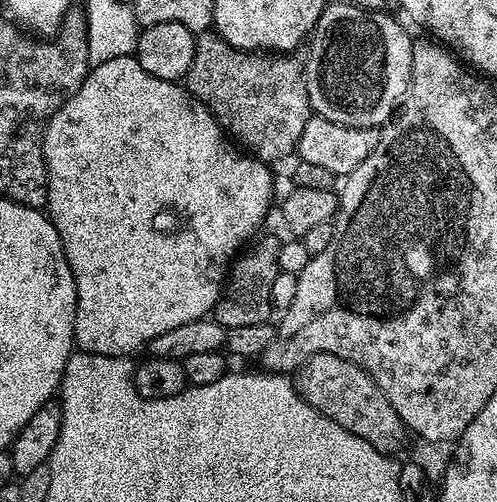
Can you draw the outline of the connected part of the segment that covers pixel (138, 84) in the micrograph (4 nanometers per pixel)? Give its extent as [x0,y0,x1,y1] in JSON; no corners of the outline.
[44,55,272,355]

